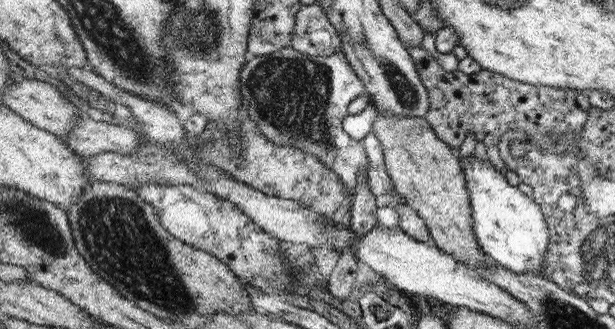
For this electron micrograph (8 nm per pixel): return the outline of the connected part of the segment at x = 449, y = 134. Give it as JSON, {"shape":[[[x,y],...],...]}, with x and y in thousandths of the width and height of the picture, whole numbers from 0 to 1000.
{"shape":[[[668,143],[665,161],[672,167],[681,234],[698,277],[699,331],[691,359],[699,389],[737,459],[745,459],[753,426],[767,404],[774,429],[785,429],[792,447],[793,489],[805,514],[815,517],[811,526],[829,562],[841,565],[847,550],[837,523],[824,511],[808,450],[811,422],[824,410],[828,392],[850,392],[850,426],[860,453],[876,444],[893,462],[912,462],[933,441],[956,368],[959,301],[945,277],[860,258],[798,213],[756,225],[740,210],[730,222],[688,143]]]}

